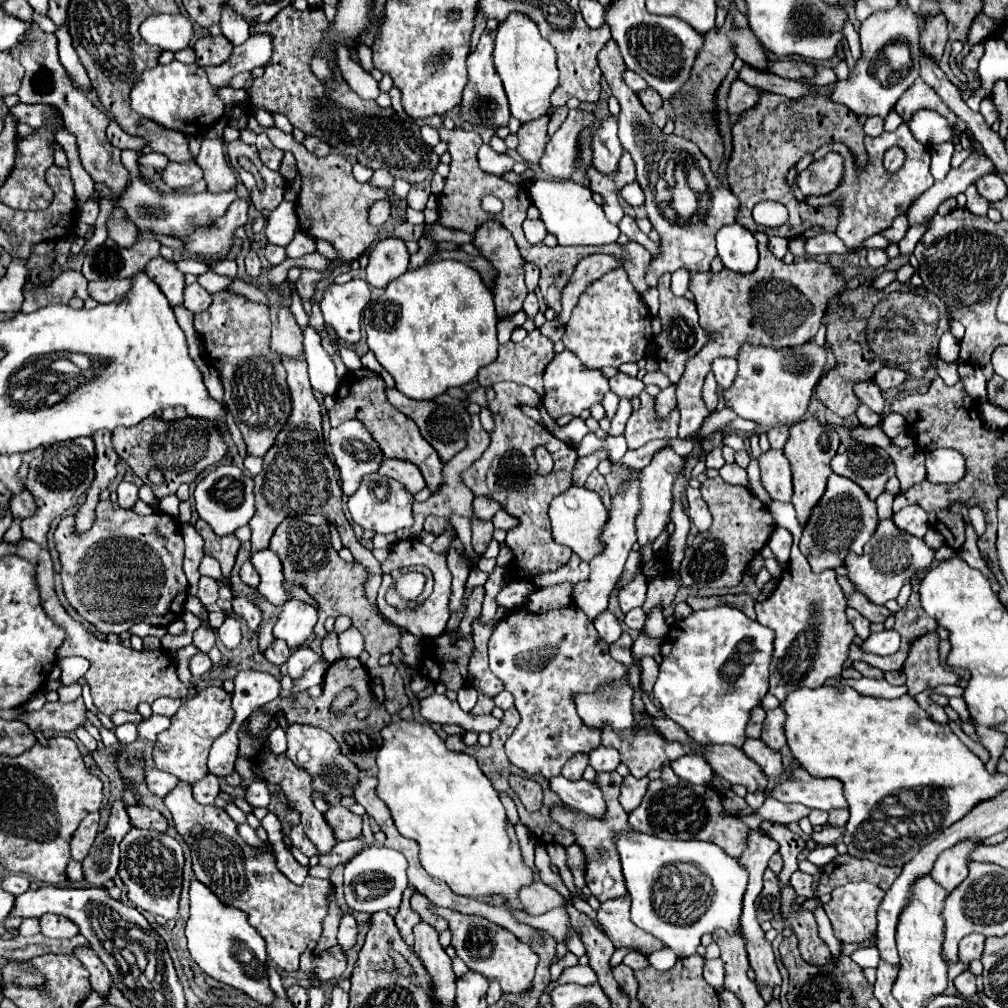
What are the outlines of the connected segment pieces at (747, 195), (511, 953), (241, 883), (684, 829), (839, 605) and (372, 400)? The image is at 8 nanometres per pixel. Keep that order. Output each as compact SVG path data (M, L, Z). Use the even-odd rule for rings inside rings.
M834 84L802 100L788 100L780 94L762 92L760 102L750 112L744 112L740 122L734 124L734 152L728 164L728 182L730 190L740 200L740 210L736 216L736 222L740 226L748 228L750 232L758 232L758 224L752 220L752 208L760 200L770 198L782 202L788 208L790 218L778 228L762 228L762 232L768 236L802 236L812 226L822 226L822 232L836 230L838 208L830 204L824 206L824 212L808 212L808 204L802 204L792 196L784 178L788 168L796 164L796 158L802 158L806 152L816 152L816 148L828 144L830 140L844 140L844 144L854 148L858 164L866 164L866 152L862 148L862 140L866 134L862 130L862 124L858 124L858 116L850 112L850 108L834 104L830 100L832 88Z
M430 906L430 910L448 922L452 932L452 946L458 958L462 958L470 970L482 974L490 982L498 980L502 992L522 994L524 990L530 988L534 970L540 960L530 946L522 944L514 934L506 932L504 928L498 928L488 920L474 918L474 916L460 916L460 912L450 912L448 908L438 908L438 906Z
M180 782L178 788L164 798L164 804L172 812L176 832L192 850L196 878L206 884L222 904L246 912L248 922L270 940L270 960L286 972L296 972L300 954L322 934L326 892L332 888L330 880L308 876L302 886L292 884L278 872L268 850L254 848L240 838L236 822L224 812L224 808L198 804L188 782Z
M662 768L662 776L652 780L648 786L642 804L630 812L630 824L634 830L652 834L658 838L674 838L674 840L706 840L720 846L728 856L740 856L746 846L748 826L732 816L722 816L724 806L720 794L710 786L694 786L686 784L686 780L678 780L672 768Z
M772 502L768 504L768 508L776 520L776 526L790 530L794 536L790 564L784 568L774 592L764 602L756 602L758 622L772 628L776 634L768 692L778 700L784 700L786 694L800 686L822 686L826 680L840 676L856 632L846 618L846 594L836 582L836 572L824 570L820 574L814 574L806 556L798 550L802 526L796 520L794 506L790 502Z
M368 368L346 372L346 376L342 378L342 382L338 386L338 392L336 392L336 404L328 410L328 418L330 418L332 428L338 426L340 422L352 420L352 418L362 422L364 428L378 442L384 458L408 460L408 462L416 464L420 468L430 492L436 492L438 486L442 484L442 468L444 468L442 460L438 460L438 454L434 452L434 448L422 438L416 422L412 418L408 418L406 414L394 410L394 406L390 406L386 402L384 380L376 372L372 372Z

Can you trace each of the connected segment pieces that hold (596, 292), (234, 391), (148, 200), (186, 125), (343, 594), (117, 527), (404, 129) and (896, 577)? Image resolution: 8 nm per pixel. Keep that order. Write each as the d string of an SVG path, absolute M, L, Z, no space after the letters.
M622 268L606 272L594 280L580 296L572 310L570 322L562 336L564 346L574 352L588 368L618 368L624 362L638 362L646 356L646 346L652 342L652 316L642 302L642 296L634 290L628 274Z
M227 290L214 293L211 297L210 308L200 314L194 314L194 328L202 338L204 352L208 356L206 360L220 374L224 386L224 404L232 412L234 422L250 448L250 456L264 456L292 414L292 398L290 388L286 384L286 370L280 362L280 356L270 350L272 324L269 307L252 303L247 298Z
M124 150L122 152L122 164L130 172L130 182L128 182L126 190L122 192L122 196L118 196L116 206L124 210L126 220L132 222L138 228L138 232L152 232L152 234L160 234L160 236L184 238L192 230L210 228L210 224L214 224L216 218L220 218L226 212L226 208L238 198L236 190L226 190L226 192L218 192L218 194L214 194L210 190L196 192L196 194L186 194L180 190L156 192L142 180L136 150Z
M172 60L166 66L158 64L156 68L144 70L132 88L130 98L132 108L138 114L188 136L204 134L224 114L224 102L216 96L216 88L206 80L204 68L198 64L186 66L178 60Z
M296 516L286 518L274 532L270 546L268 546L282 562L284 574L286 574L286 586L288 590L294 586L302 586L318 604L318 624L314 628L314 634L322 640L326 636L324 620L328 616L350 616L352 626L360 630L366 642L366 652L370 654L370 664L366 664L366 670L372 678L380 676L382 680L390 682L392 672L378 672L378 658L382 654L388 654L390 648L398 646L400 628L394 624L386 624L376 608L368 604L366 598L362 598L362 584L366 582L366 572L362 572L362 566L356 562L344 562L338 552L330 544L330 530L324 516Z
M112 500L100 502L98 520L88 534L74 534L74 518L62 518L54 532L54 546L60 554L60 576L66 600L70 606L90 622L102 634L122 634L130 630L132 624L148 622L152 626L168 626L178 620L184 612L184 602L188 596L188 582L182 570L184 560L184 540L176 520L164 512L154 512L150 516L138 516L136 512L126 512L112 504Z
M286 6L272 20L258 24L258 32L272 36L274 52L264 66L264 76L256 78L248 88L250 108L258 106L268 112L284 114L292 126L304 134L320 138L336 152L356 158L362 166L372 170L384 168L394 178L404 178L410 184L432 178L440 158L422 140L416 122L400 120L392 108L384 110L374 100L362 100L348 84L342 84L338 92L330 92L314 80L310 72L310 52L322 42L322 28L326 28L326 24L330 22L322 8L302 12L294 6Z
M892 518L880 520L872 538L866 542L864 554L854 556L848 552L844 566L848 570L850 582L856 586L858 592L862 592L868 600L874 604L886 604L888 600L894 600L900 592L900 588L922 568L926 568L934 558L934 550L926 546L922 538L914 538L906 532L902 532Z

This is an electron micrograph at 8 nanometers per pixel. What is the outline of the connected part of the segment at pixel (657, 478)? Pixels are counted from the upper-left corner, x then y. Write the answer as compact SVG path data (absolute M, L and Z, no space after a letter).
M668 444L664 448L660 448L652 462L642 468L638 472L638 480L640 480L640 510L636 514L636 536L638 536L638 544L640 546L646 546L646 544L652 544L660 534L662 530L672 522L672 504L674 504L674 494L672 494L672 486L674 486L674 480L678 478L678 474L682 472L684 468L684 458L678 456Z

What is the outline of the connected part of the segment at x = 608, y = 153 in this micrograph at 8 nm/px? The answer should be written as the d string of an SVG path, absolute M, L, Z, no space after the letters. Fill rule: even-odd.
M610 116L600 122L592 132L592 162L600 172L614 172L618 168L618 156L622 154L622 144L618 140L618 118Z

